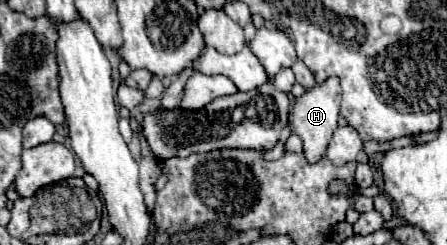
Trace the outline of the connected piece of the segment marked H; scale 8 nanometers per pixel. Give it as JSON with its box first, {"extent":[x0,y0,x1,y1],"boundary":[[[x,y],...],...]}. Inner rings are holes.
{"extent":[293,77,341,163],"boundary":[[[327,77],[323,85],[315,85],[307,89],[293,105],[293,131],[303,139],[305,147],[305,157],[309,163],[315,163],[325,155],[325,149],[331,141],[333,131],[337,129],[337,119],[339,119],[339,105],[341,105],[341,93],[339,93],[339,79],[337,77]]]}

